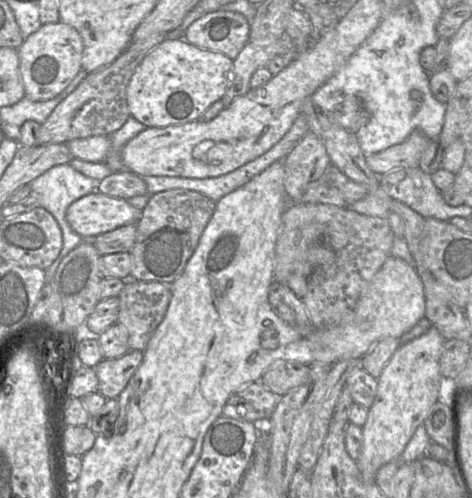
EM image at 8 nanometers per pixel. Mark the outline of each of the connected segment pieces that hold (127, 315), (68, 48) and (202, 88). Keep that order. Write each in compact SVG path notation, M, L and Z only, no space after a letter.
M126 280L118 297L120 307L117 323L124 325L128 331L129 348L144 351L167 311L171 299L170 285L154 281Z
M64 22L42 24L17 49L25 97L47 101L65 89L82 69L83 40L79 32Z
M166 39L136 67L127 89L129 114L145 127L165 128L198 120L225 94L233 60L221 52L197 47L186 40Z

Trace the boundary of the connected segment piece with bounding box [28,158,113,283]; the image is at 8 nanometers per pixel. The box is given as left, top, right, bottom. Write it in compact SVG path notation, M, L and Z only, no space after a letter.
M74 158L69 164L52 167L28 184L31 195L36 197L39 207L46 209L55 218L62 232L62 249L52 265L45 270L45 283L51 282L59 264L68 253L83 241L88 241L74 232L68 224L66 220L67 208L73 202L97 190L98 182L112 173L105 163L91 163Z

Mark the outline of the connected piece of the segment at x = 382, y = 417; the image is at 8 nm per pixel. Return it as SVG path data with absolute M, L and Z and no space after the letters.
M432 325L421 336L400 345L377 378L375 399L362 427L361 453L355 461L364 481L375 482L375 475L381 466L393 461L400 462L407 443L437 402L442 377L439 360L444 341Z

